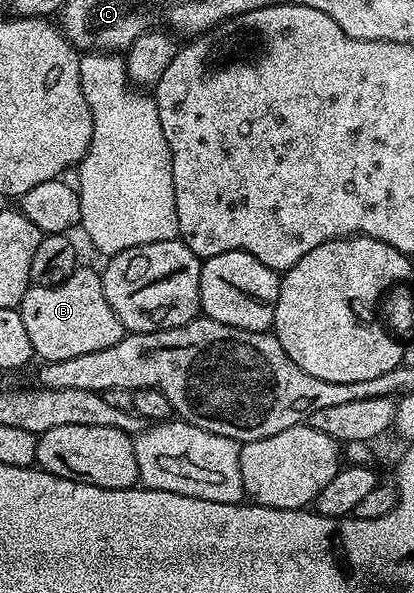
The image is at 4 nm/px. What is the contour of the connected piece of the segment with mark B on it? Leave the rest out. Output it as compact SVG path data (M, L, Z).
M77 268L59 285L31 285L17 308L32 342L35 354L43 362L76 359L76 355L92 355L120 343L124 330L116 311L104 295L99 271Z

